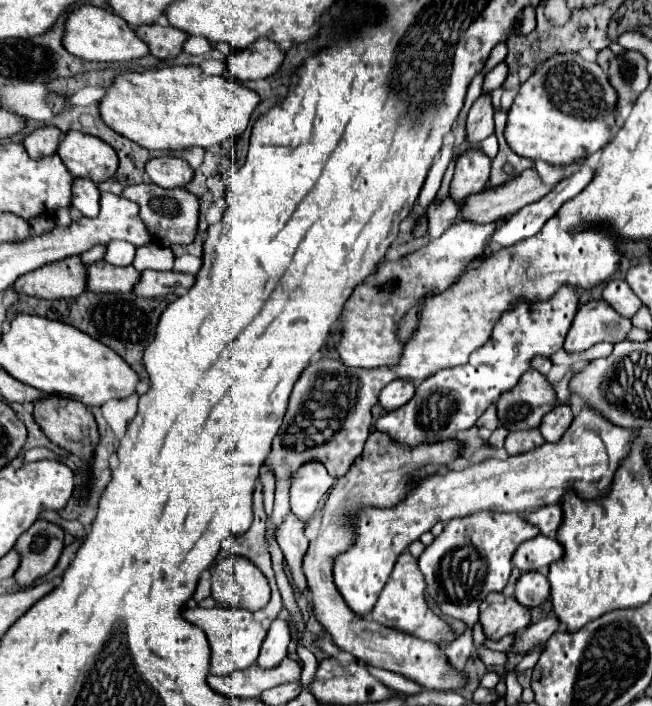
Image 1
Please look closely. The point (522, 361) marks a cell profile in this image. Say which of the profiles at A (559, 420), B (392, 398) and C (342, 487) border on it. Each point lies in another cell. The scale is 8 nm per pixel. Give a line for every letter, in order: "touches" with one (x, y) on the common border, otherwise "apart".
A: apart
B: touches (404, 403)
C: touches (412, 444)

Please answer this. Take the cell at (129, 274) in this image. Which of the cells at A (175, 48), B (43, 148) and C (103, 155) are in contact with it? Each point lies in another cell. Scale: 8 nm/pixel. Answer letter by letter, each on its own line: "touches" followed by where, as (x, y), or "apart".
A: apart
B: apart
C: apart

